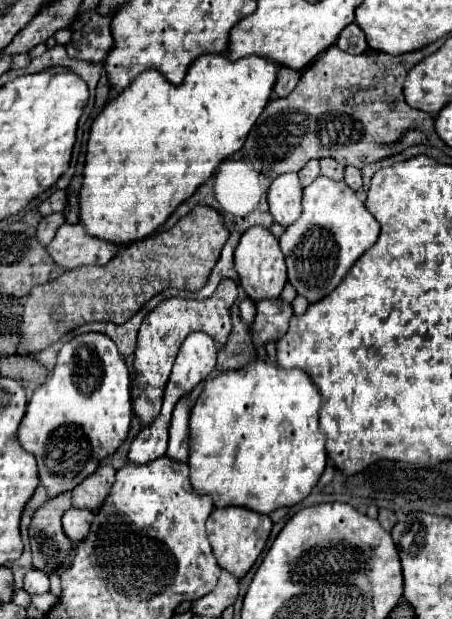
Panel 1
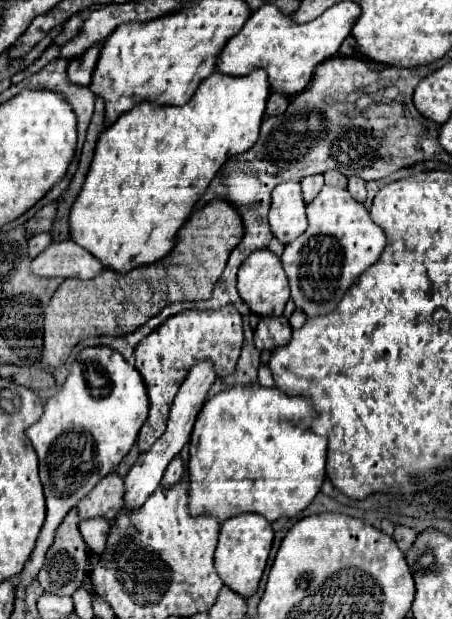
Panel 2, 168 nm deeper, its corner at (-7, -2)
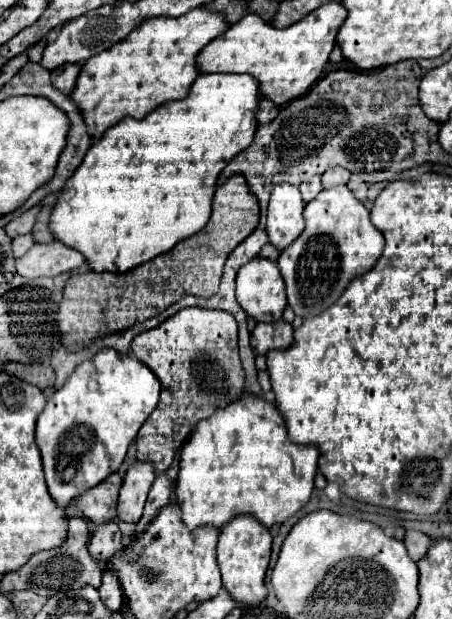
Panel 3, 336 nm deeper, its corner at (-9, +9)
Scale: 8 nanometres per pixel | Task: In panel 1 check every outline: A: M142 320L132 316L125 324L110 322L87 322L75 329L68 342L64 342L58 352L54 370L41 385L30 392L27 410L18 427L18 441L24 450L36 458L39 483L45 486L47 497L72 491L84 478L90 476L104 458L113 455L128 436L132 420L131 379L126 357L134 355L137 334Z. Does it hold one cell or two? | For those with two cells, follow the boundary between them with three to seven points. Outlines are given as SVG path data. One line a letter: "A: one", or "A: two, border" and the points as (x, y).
A: two, border (73, 334), (85, 331), (103, 332), (111, 339), (117, 350), (125, 358)

